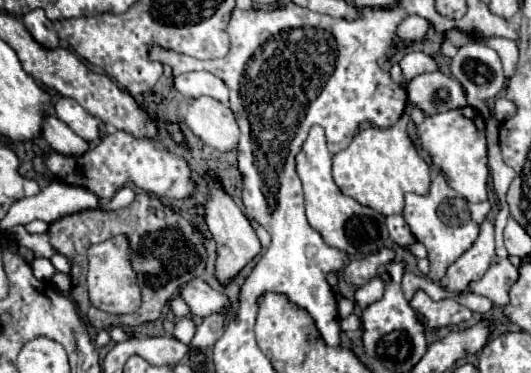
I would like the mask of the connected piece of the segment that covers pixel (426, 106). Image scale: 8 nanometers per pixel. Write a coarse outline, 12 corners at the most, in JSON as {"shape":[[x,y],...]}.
{"shape":[[442,71],[422,73],[408,99],[426,115],[466,105],[460,81]]}

